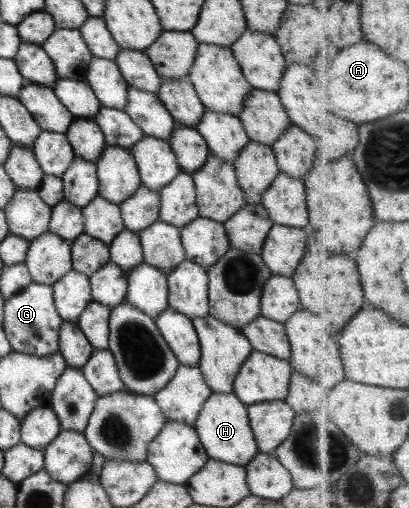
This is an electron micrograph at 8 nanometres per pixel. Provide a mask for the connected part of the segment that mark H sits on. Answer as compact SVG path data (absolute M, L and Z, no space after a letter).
M212 392L203 403L203 408L199 411L197 420L192 427L195 429L200 445L203 447L208 459L245 466L258 453L255 439L248 425L245 405L232 393Z

